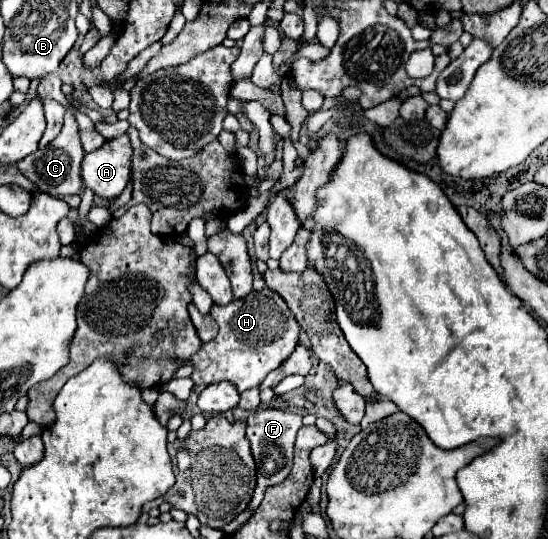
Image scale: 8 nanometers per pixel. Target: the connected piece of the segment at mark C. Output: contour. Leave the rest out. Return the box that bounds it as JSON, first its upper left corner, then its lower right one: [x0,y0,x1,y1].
[17,109,85,197]

